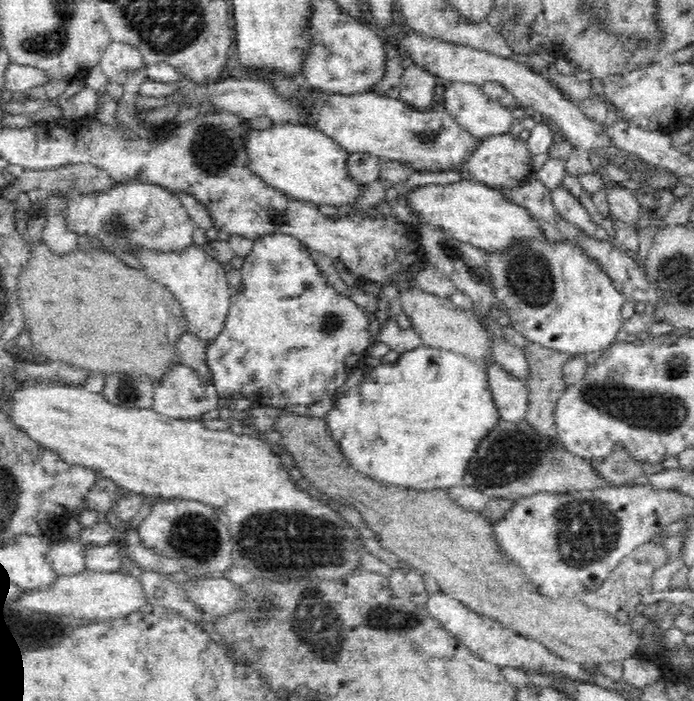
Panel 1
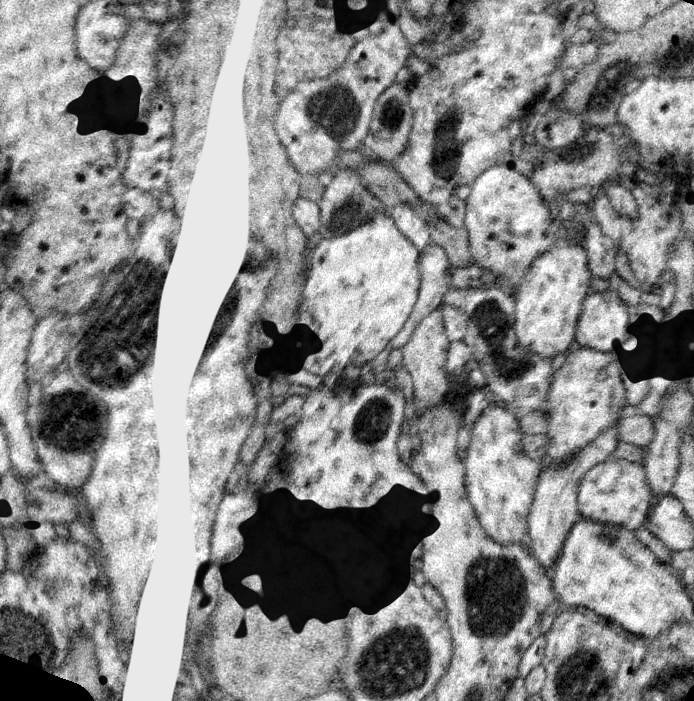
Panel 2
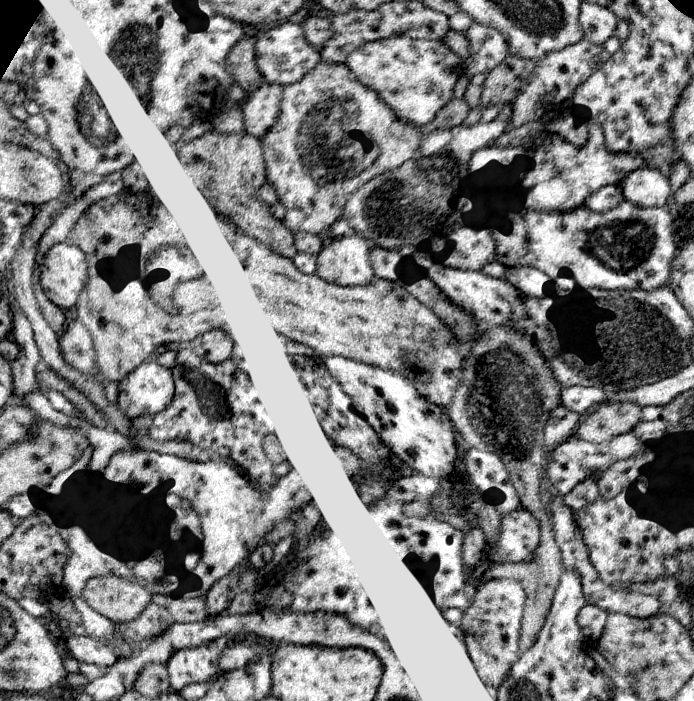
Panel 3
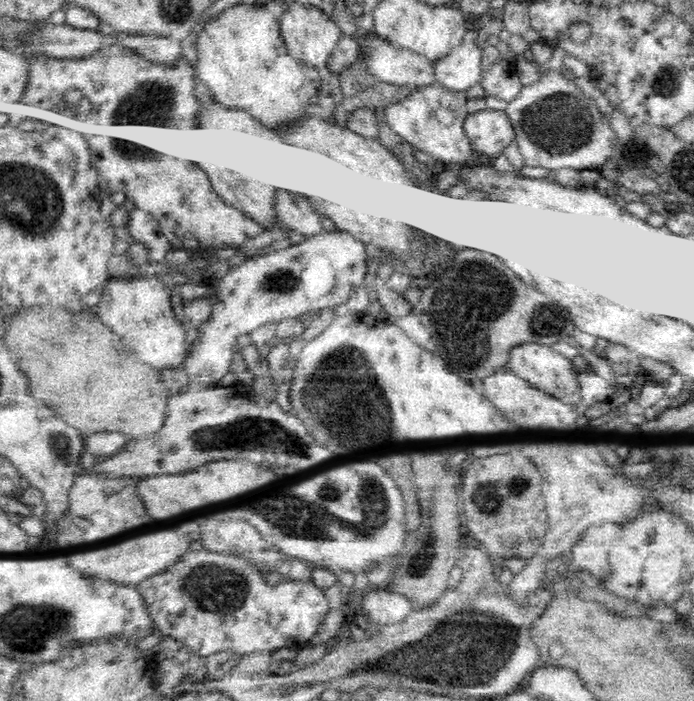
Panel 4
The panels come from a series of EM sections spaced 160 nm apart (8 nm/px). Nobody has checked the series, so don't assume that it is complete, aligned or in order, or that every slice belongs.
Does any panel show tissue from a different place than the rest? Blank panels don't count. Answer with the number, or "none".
3

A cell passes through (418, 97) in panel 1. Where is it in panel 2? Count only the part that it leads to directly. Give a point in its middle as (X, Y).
(638, 428)

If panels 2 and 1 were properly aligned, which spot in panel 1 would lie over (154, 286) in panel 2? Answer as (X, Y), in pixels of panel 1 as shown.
(355, 544)

